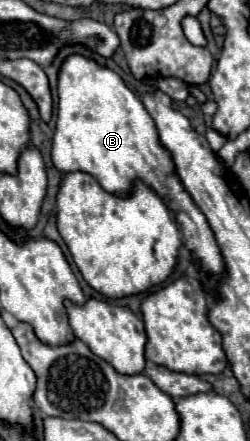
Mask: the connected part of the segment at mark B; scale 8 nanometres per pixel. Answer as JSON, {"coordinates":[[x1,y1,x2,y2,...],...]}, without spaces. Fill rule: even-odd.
{"coordinates":[[72,54,68,56,58,72,58,120,56,120,56,132,52,140,52,160,54,166,64,174,64,172,88,172,98,182,106,192,124,196,130,192,132,182,138,178,146,182,154,192,158,192,162,198,168,196,168,208,176,214,176,220,182,228,184,234,184,244,190,250,192,258,198,258,202,264,202,272,222,272,224,262,218,250,218,244,212,236,212,230,204,218,204,214,194,206,192,198,188,192,182,188,174,174,174,164,170,160,170,154,160,146,158,142,158,132,154,126,154,120,146,112,144,104,140,98,124,84,124,80,110,68,100,66,94,58,86,58,82,54]]}

